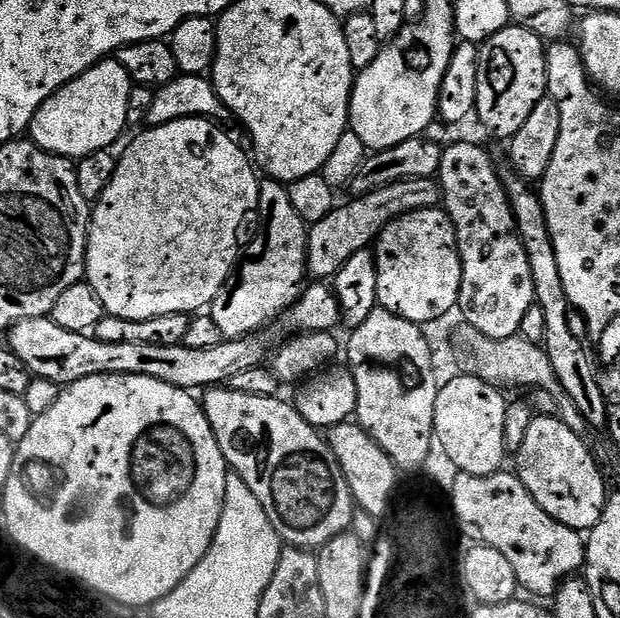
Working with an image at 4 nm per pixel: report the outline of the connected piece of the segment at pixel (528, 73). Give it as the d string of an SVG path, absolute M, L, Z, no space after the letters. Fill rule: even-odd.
M509 24L501 28L493 36L489 36L479 46L479 67L477 68L477 104L474 117L495 138L510 140L517 132L521 132L521 124L529 120L533 108L542 98L547 97L547 46L544 39L539 38L529 28Z

